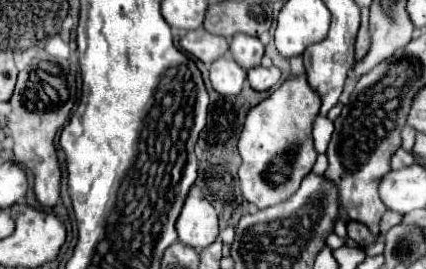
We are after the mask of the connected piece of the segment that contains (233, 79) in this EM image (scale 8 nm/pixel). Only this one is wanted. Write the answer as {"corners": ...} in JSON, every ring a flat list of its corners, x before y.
{"corners":[[224,54,210,66,212,88,222,96,240,94,246,80,246,70,242,70,230,54]]}

